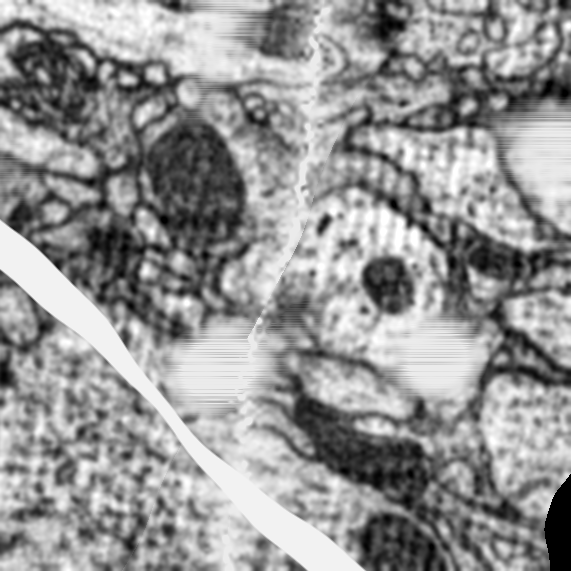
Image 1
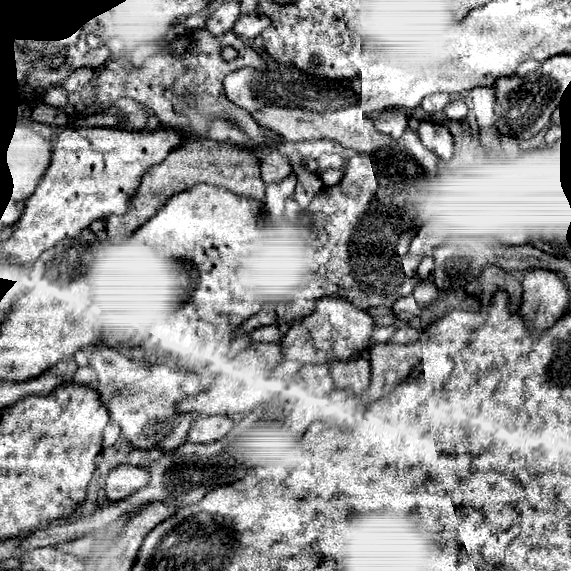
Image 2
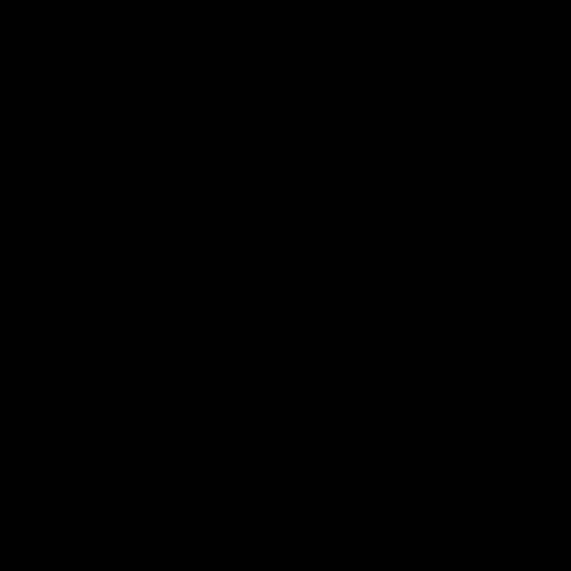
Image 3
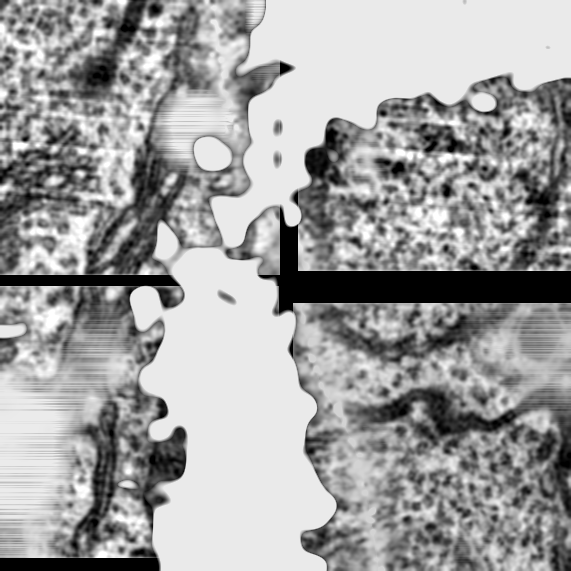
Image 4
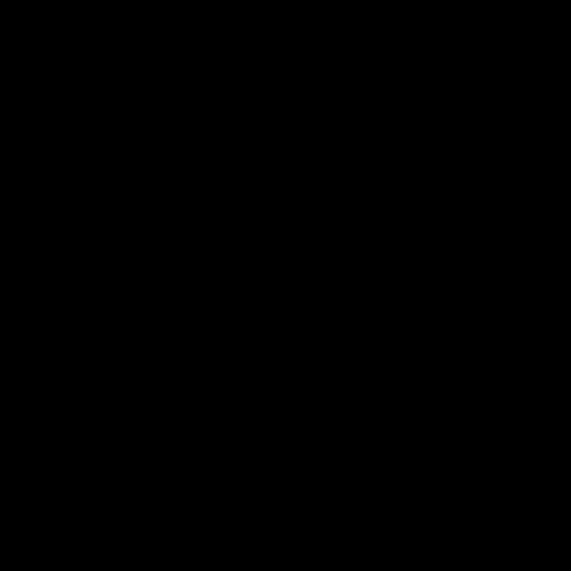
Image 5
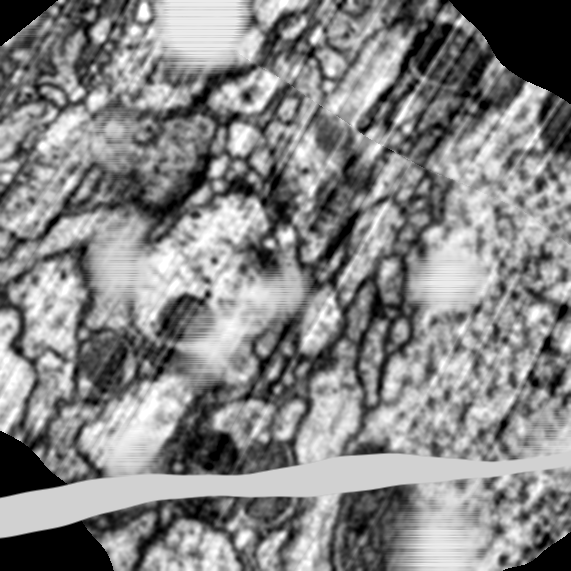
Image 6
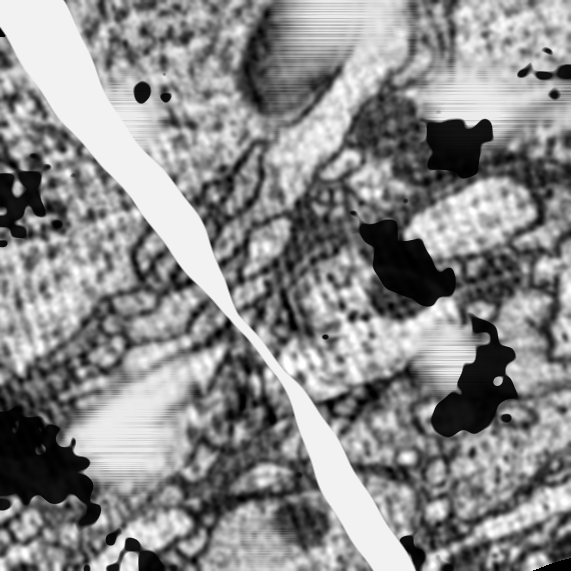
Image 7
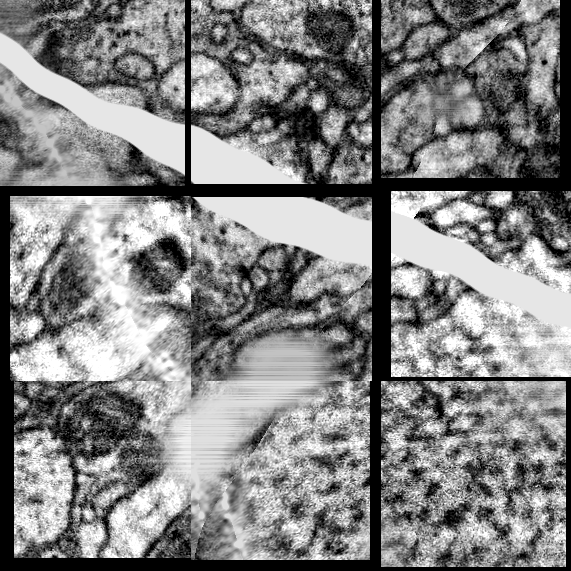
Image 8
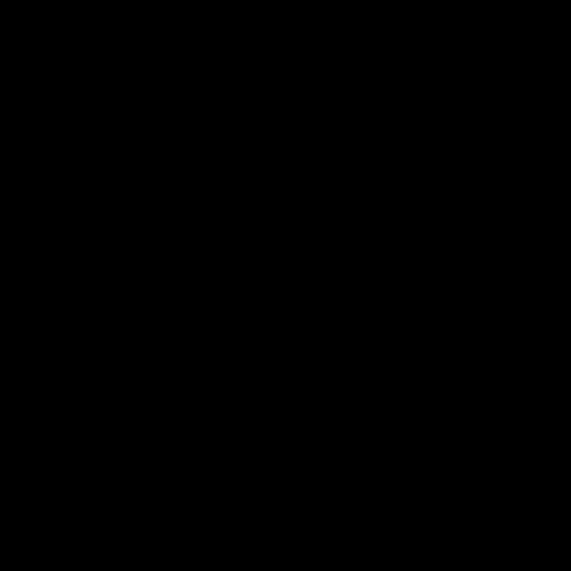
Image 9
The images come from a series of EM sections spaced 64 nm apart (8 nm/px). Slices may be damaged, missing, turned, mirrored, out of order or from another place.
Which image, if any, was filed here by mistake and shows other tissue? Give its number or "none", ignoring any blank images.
4

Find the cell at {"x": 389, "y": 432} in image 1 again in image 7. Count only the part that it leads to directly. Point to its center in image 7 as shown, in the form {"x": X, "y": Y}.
{"x": 348, "y": 159}

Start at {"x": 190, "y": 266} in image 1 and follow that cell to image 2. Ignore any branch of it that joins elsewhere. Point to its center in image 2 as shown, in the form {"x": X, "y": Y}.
{"x": 407, "y": 308}

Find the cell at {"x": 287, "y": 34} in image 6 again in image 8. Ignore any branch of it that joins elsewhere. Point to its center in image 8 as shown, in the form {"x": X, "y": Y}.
{"x": 444, "y": 81}

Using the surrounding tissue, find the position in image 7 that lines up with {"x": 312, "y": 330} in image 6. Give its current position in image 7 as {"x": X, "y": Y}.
{"x": 284, "y": 235}

